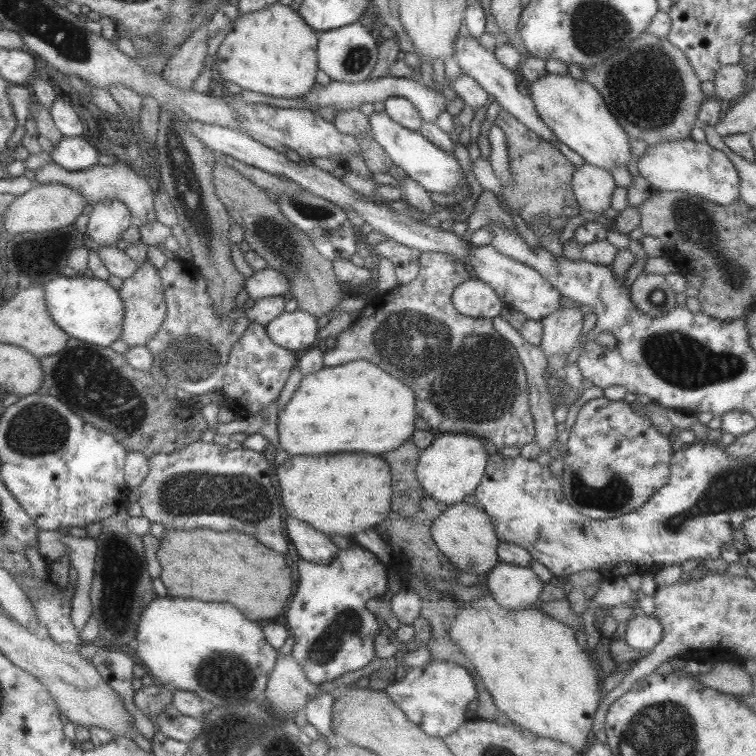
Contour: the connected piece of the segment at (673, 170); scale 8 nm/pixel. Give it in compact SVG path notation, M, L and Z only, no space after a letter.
M688 138L648 145L637 161L641 174L654 191L686 191L710 203L729 205L739 200L739 171L726 154L708 143Z

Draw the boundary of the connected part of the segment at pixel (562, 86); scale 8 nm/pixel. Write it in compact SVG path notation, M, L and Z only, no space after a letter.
M548 72L527 86L540 118L559 142L584 159L586 167L592 165L610 171L615 166L627 166L631 162L631 138L618 124L616 116L595 86L584 79L575 80L570 74L554 75Z

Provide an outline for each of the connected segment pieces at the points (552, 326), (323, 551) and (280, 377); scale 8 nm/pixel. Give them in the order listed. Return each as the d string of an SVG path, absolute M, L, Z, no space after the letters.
M584 306L559 308L541 320L543 335L539 347L546 356L564 356L574 350L584 328Z
M288 518L286 520L286 532L298 550L301 560L307 560L314 564L328 564L338 555L339 549L326 534L314 530L306 522Z
M251 320L244 334L234 343L222 376L221 389L225 392L228 408L238 417L245 417L266 408L279 394L290 372L298 364L296 354L272 342L264 324Z

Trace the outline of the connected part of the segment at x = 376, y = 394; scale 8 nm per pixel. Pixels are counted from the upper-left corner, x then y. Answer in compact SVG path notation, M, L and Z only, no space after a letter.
M367 360L324 367L304 375L302 384L278 413L280 450L291 455L366 452L379 455L398 448L413 436L416 396L414 392Z

